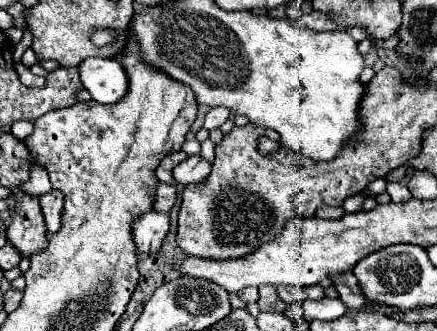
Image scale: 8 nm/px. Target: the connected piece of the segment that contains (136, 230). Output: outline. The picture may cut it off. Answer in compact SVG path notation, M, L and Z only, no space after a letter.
M149 210L141 216L137 216L133 220L131 228L133 228L133 240L135 240L137 250L147 256L157 254L167 230L169 230L169 214Z

